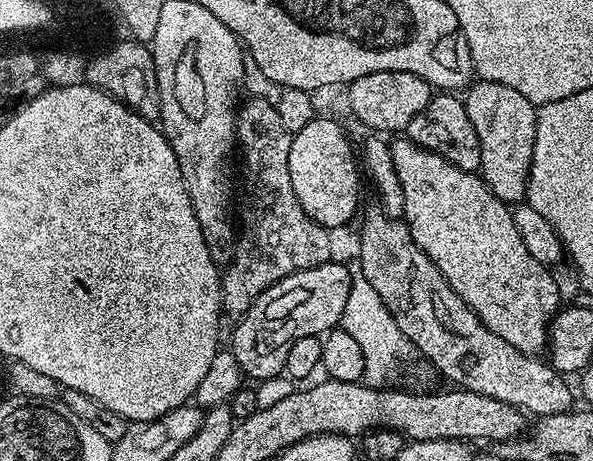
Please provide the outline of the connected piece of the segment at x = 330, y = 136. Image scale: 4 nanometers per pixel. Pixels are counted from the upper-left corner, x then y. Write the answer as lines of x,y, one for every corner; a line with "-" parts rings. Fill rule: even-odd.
315,115
308,127
291,136
288,175
292,175
292,191
296,191
296,199
300,199
300,207
304,207
306,214
324,228
337,231
353,219
354,212
356,217
358,173
360,177
355,146
354,149
350,146
345,131
332,118

